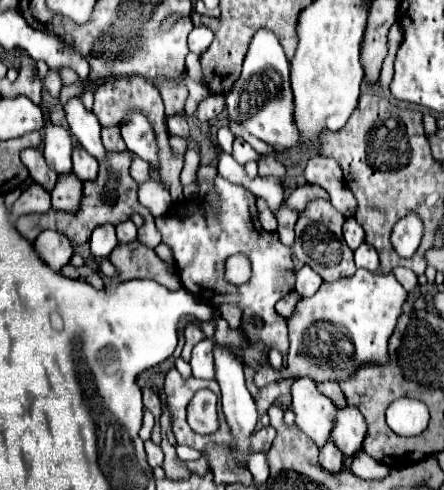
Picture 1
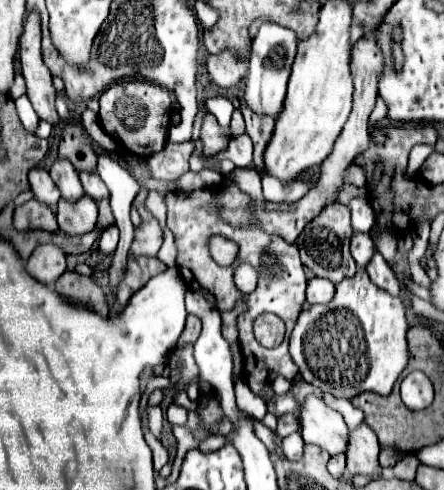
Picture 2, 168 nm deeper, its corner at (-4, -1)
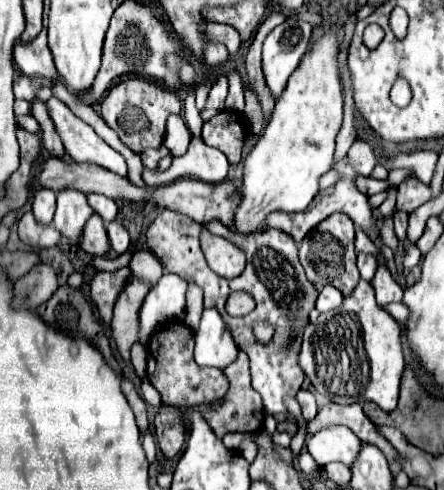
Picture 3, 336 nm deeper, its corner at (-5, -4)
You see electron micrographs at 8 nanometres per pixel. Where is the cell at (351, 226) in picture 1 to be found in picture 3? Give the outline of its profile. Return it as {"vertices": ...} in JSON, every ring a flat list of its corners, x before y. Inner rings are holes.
{"vertices":[[359,252,359,254,357,254,357,266,359,266,361,278,367,280,367,282,371,282,371,278,373,278,373,274,375,274,375,268,377,268,377,256]]}

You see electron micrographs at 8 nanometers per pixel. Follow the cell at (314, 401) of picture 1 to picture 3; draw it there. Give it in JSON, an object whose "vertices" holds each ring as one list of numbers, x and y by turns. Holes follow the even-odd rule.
{"vertices":[[327,426,307,438,307,450,319,466,329,462,353,464,359,454,361,440,347,426]]}

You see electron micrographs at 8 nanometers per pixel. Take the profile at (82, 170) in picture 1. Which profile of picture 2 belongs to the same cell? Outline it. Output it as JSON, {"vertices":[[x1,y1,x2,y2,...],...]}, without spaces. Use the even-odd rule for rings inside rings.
{"vertices":[[80,173,80,181,84,185,84,191,88,197,92,197,94,201,100,201,100,199,108,199,108,189,104,185,104,181,94,175,94,173]]}

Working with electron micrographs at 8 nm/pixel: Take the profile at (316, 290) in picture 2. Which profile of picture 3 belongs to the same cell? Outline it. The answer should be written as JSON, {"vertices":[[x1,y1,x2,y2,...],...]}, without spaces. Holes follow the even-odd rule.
{"vertices":[[325,286,319,292,319,298,317,298,317,310,319,312,329,312,333,308,339,308,341,302,343,302,343,294,335,286]]}

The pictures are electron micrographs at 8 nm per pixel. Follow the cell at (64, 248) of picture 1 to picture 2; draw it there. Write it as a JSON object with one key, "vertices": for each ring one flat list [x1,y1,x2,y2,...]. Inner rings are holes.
{"vertices":[[40,245,26,261,26,271,36,281,52,285,66,271,66,255,56,245]]}

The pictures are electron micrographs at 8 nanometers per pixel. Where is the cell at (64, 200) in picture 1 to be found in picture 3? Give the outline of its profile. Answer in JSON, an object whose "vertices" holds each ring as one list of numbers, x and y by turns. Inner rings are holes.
{"vertices":[[91,216,83,228,79,246,93,254,93,256,105,256,109,252,109,240,107,240,107,232,103,226,103,220,99,216]]}

